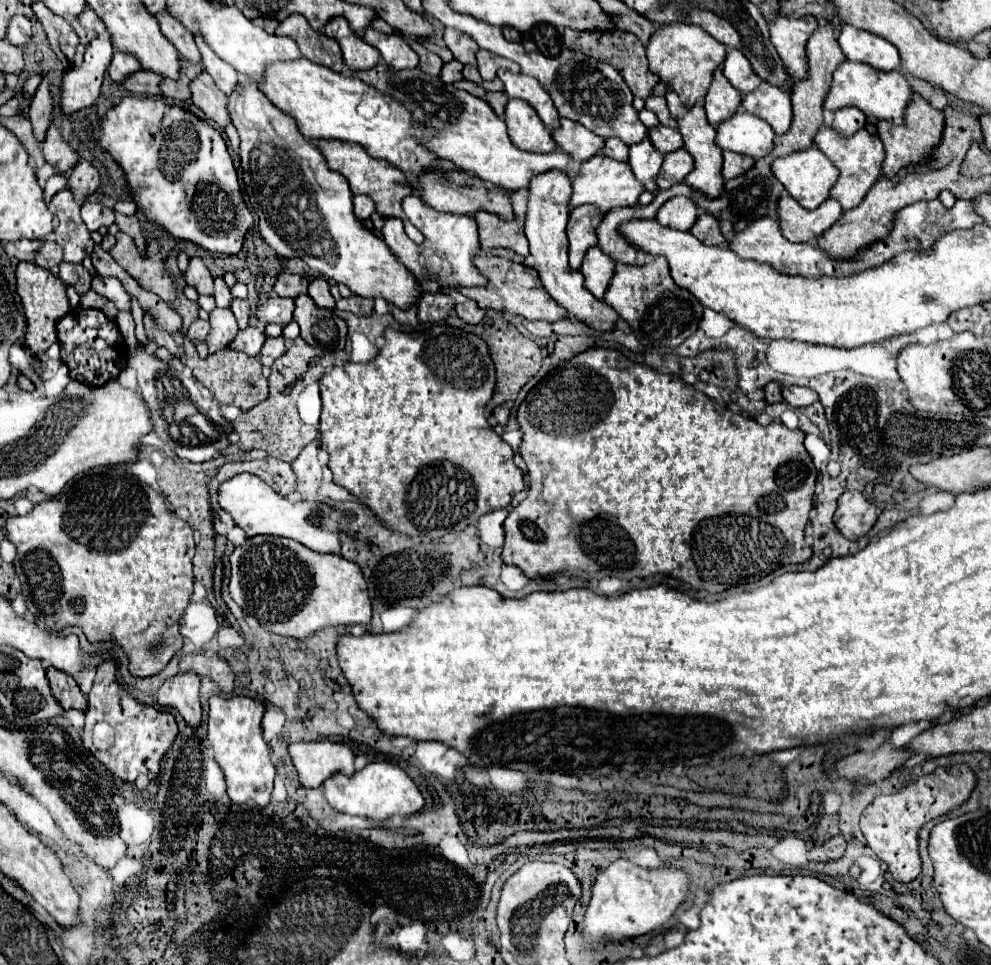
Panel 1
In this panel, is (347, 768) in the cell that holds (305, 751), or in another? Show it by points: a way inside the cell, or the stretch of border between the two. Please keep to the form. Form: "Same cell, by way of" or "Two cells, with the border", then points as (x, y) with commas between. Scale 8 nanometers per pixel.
Same cell, by way of (329, 754)

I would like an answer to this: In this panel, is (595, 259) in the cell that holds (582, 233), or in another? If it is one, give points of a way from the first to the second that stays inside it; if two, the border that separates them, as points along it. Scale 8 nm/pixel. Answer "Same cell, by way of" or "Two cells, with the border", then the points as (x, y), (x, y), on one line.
Two cells, with the border (579, 271), (584, 256), (587, 254), (587, 251), (597, 245)

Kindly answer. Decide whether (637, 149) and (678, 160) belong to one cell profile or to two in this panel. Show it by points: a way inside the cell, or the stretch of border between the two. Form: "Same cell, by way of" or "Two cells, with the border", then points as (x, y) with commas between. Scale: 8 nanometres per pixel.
Two cells, with the border (659, 190), (658, 185), (656, 184), (656, 178), (657, 175), (660, 173), (664, 155)

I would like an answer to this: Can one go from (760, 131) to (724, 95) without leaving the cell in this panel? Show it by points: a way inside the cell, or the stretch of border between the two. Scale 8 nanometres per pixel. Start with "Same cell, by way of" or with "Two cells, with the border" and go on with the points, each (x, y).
Two cells, with the border (716, 129), (722, 122), (724, 122), (724, 120), (727, 120), (728, 118), (735, 116), (736, 112), (739, 111), (739, 109), (741, 108)

